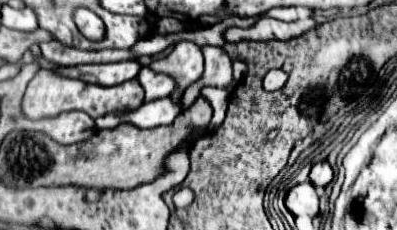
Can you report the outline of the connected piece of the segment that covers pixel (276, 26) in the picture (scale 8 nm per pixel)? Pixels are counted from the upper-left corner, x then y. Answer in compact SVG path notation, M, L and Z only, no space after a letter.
M302 16L294 22L282 22L274 18L260 18L250 28L238 28L232 26L226 30L228 42L240 42L240 40L290 40L294 36L300 36L314 28L316 22L312 16Z

